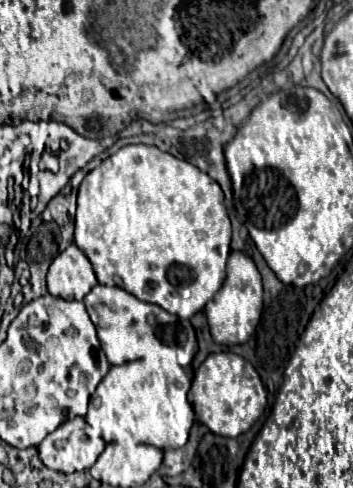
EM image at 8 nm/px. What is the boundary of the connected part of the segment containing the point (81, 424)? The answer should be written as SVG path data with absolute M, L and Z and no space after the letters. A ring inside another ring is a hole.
M92 400L89 401L88 413L86 416L76 416L68 422L64 422L60 428L56 428L56 432L48 434L38 452L40 452L40 460L44 462L44 466L48 466L50 470L58 470L58 472L78 472L78 470L88 470L96 458L100 456L100 452L104 450L104 446L110 442L106 442L102 438L102 428L100 428L100 418L96 414L96 408L92 404Z

